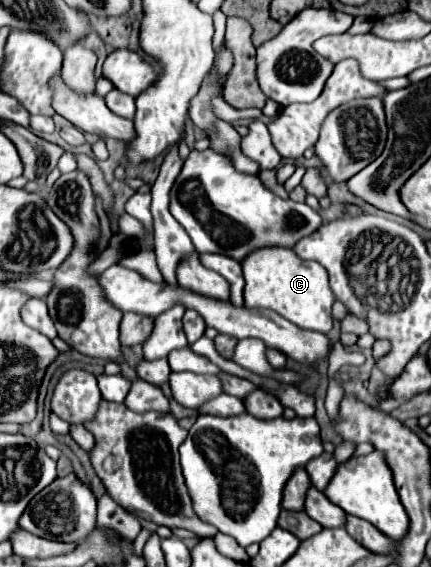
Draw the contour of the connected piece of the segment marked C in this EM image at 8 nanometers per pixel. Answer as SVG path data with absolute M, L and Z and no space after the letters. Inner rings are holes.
M265 248L249 254L241 266L245 276L245 308L273 310L305 330L317 330L323 334L333 330L331 306L335 296L329 288L327 270L319 262L301 260L287 248Z

